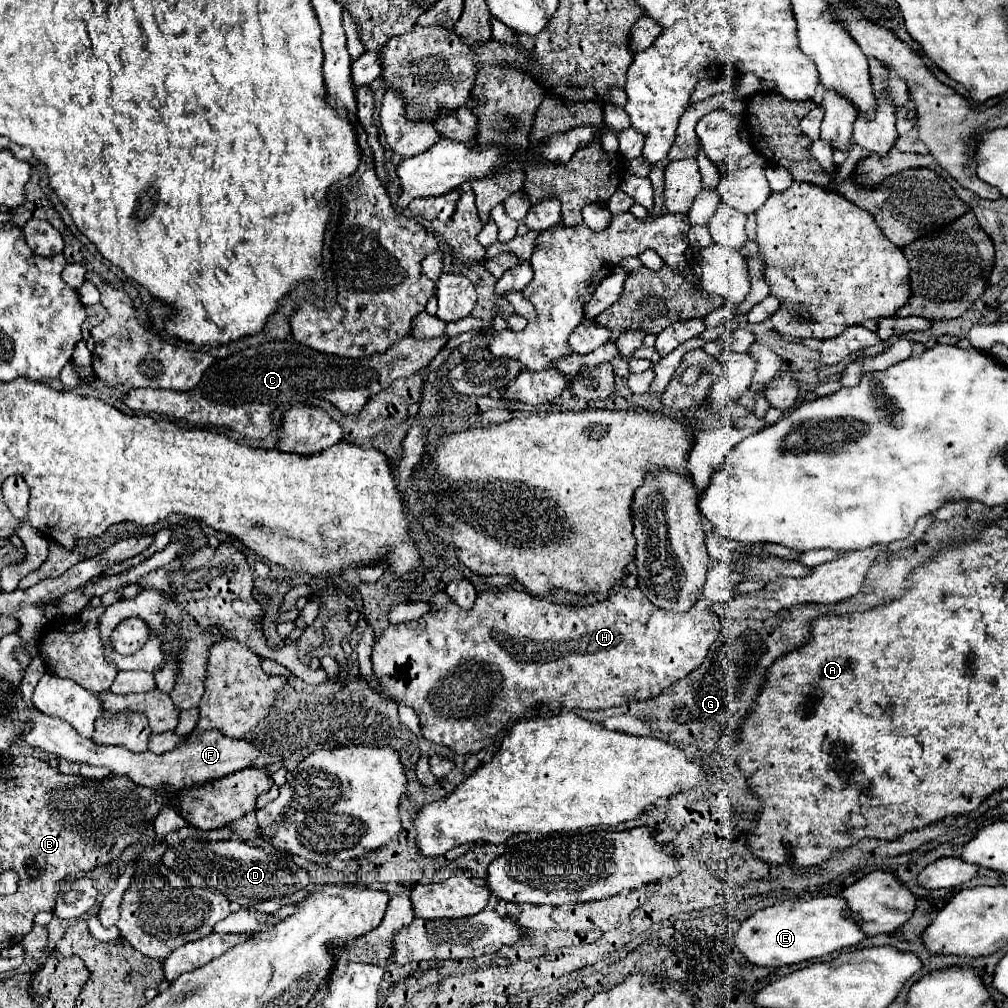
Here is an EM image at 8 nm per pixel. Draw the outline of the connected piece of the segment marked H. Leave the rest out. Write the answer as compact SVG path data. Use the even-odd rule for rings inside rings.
M755 556L745 558L731 575L730 567L732 565L728 565L728 563L714 565L708 571L706 585L704 585L704 591L702 591L700 599L696 601L696 605L692 605L690 611L684 611L684 613L668 613L668 611L656 607L654 603L650 603L642 595L640 589L618 589L606 601L600 601L600 603L594 603L594 605L582 605L582 607L580 605L576 605L576 607L572 607L572 605L558 605L558 603L552 603L548 599L534 597L534 595L530 595L526 591L516 591L516 589L510 589L510 591L480 591L478 597L476 597L474 607L468 609L468 611L458 607L456 603L452 603L448 599L448 595L444 591L440 591L436 597L430 599L430 603L436 605L436 611L432 611L432 613L428 613L428 615L424 615L424 617L420 617L416 621L410 621L410 623L388 625L382 631L380 639L376 639L376 643L374 643L372 657L370 657L372 673L374 673L374 677L380 683L380 695L384 699L392 699L392 701L402 703L406 707L412 707L416 711L416 715L420 717L422 735L428 741L446 745L446 747L450 747L458 755L478 753L480 749L492 745L498 733L508 731L508 727L512 723L516 723L518 717L532 719L532 717L540 717L542 713L550 713L550 711L558 711L558 709L574 709L574 707L588 709L588 711L600 711L600 709L608 709L608 707L618 707L618 705L628 703L628 701L646 701L646 699L656 697L662 689L666 689L674 681L684 679L692 669L702 665L702 661L704 661L704 657L708 653L708 647L712 645L712 641L720 633L720 619L714 613L710 613L710 605L714 605L718 601L732 599L735 596L736 585L746 581L746 579L768 583L768 581L771 582L780 579L780 577L804 577L808 573L808 567L804 567L802 563L798 563L798 561L782 561L782 559L776 559L776 557L770 557L770 559L759 559Z

